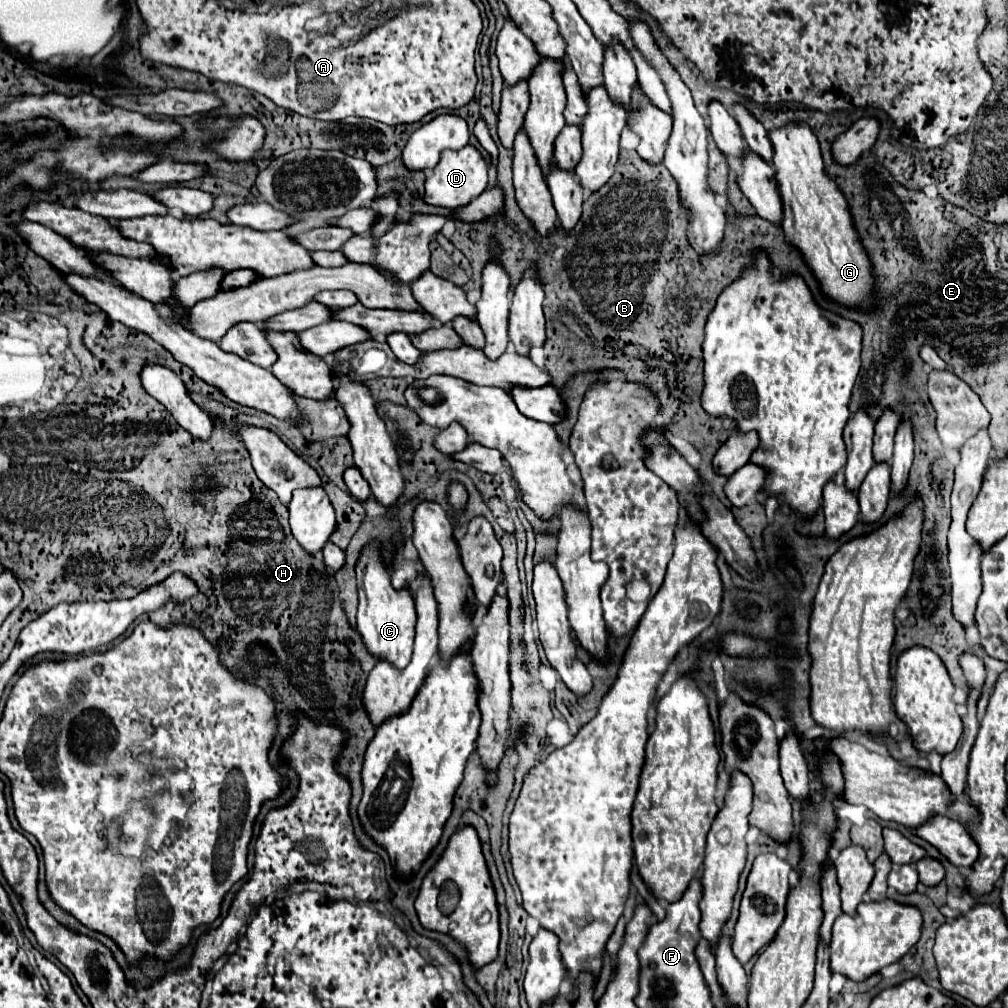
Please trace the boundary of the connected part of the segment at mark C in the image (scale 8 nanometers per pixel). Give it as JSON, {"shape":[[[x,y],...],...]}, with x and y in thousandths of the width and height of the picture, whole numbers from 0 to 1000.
{"shape":[[[374,539],[366,541],[366,543],[358,549],[358,555],[356,555],[352,566],[354,566],[354,584],[356,584],[354,626],[358,628],[362,642],[364,642],[366,648],[372,650],[374,654],[384,654],[384,656],[388,656],[394,664],[402,664],[404,658],[408,656],[408,644],[410,644],[410,634],[412,634],[412,616],[414,616],[410,590],[408,590],[404,584],[394,586],[394,584],[388,582],[388,564],[380,561]]]}

